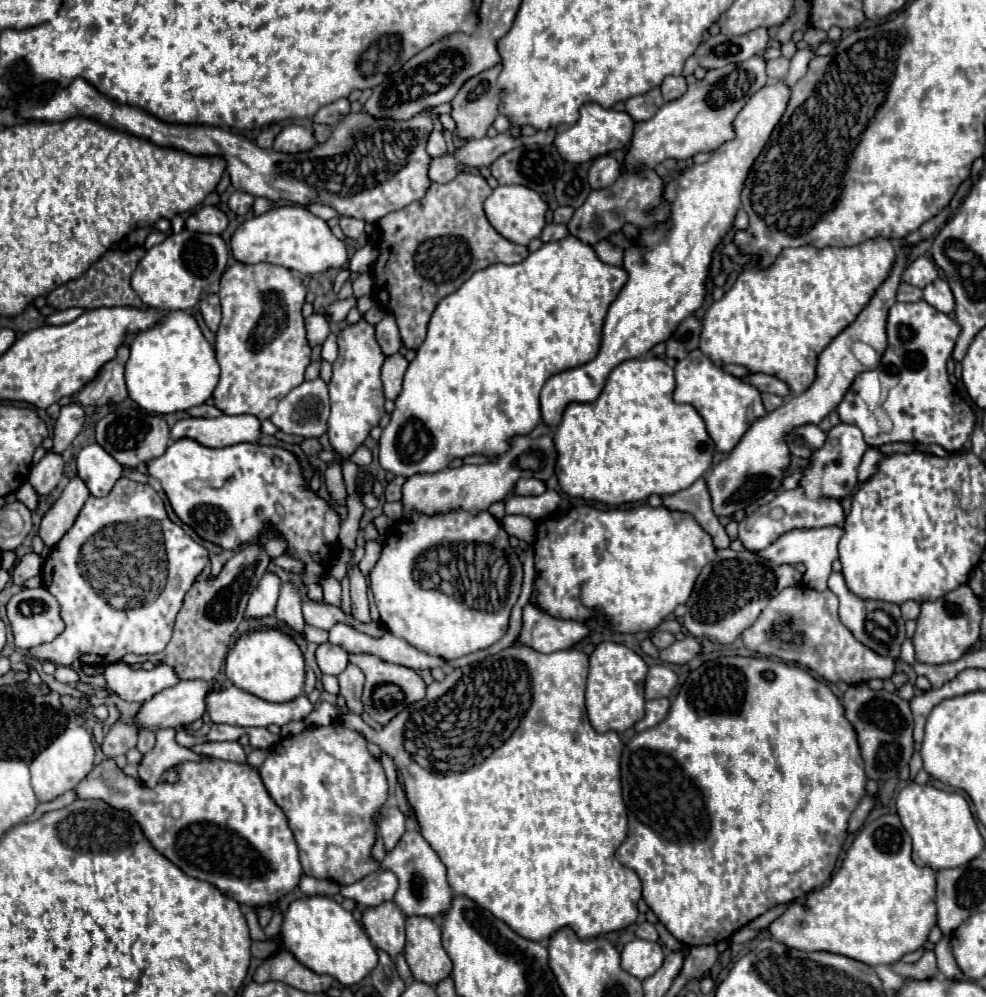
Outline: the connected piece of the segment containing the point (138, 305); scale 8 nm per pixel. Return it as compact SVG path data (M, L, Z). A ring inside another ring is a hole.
M132 247L128 251L108 251L104 253L82 277L68 281L60 287L56 287L48 297L48 305L54 307L56 311L64 311L70 307L80 307L80 309L92 309L92 307L134 307L134 309L144 309L146 305L140 301L140 297L134 293L130 285L130 277L138 265L138 261L144 257L146 249L144 247Z

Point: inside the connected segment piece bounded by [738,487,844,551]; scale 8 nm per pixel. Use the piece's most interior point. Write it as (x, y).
(791, 509)

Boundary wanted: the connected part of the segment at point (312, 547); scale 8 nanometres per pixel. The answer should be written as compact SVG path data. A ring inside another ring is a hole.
M182 437L172 441L162 457L148 461L148 473L164 487L176 515L196 529L200 537L218 543L224 549L236 549L242 543L260 537L266 523L274 525L286 537L290 545L288 553L306 563L304 581L310 597L322 601L318 577L334 557L332 547L338 541L340 517L324 499L304 485L300 465L290 451L258 443L238 443L230 446L226 455L214 459L212 447ZM224 467L234 467L236 475L220 487L210 485L206 477L218 475Z

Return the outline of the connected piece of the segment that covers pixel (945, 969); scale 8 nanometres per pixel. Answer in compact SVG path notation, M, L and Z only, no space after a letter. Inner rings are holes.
M942 937L936 945L934 945L934 953L938 957L938 969L940 969L940 975L946 977L946 979L962 979L962 971L960 967L956 965L954 961L954 955L952 955L952 949L950 949L950 937Z

